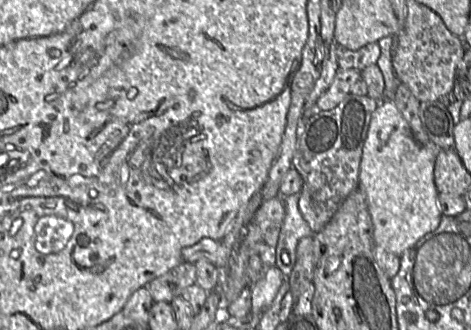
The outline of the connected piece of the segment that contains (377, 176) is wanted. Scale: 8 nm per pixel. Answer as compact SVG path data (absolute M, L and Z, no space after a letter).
M393 100L379 101L379 106L372 114L363 145L358 187L365 197L371 216L375 245L381 246L400 257L420 238L439 226L443 215L439 207L439 193L434 182L434 165L440 150L429 149L416 142L408 123Z

